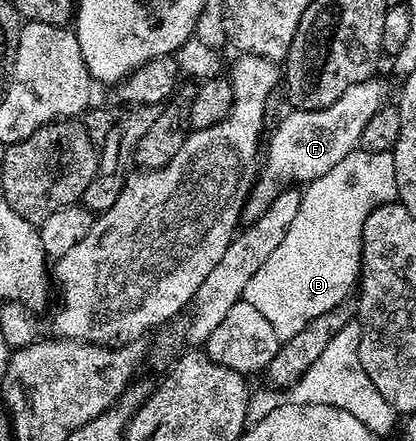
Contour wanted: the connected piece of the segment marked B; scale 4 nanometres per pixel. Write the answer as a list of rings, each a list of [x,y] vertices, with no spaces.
[[[353,151],[347,157],[341,159],[341,162],[333,169],[326,171],[325,174],[308,183],[302,189],[301,195],[301,206],[297,208],[297,218],[293,218],[293,226],[289,226],[289,230],[285,232],[285,239],[281,242],[281,246],[277,246],[277,250],[273,250],[273,254],[269,254],[269,259],[265,262],[265,266],[261,266],[261,270],[257,270],[257,274],[253,274],[253,278],[249,280],[249,286],[245,286],[243,291],[243,299],[247,300],[249,306],[253,306],[267,319],[273,326],[273,330],[277,330],[280,341],[292,340],[293,337],[300,334],[301,330],[305,330],[315,318],[325,315],[327,312],[333,311],[334,308],[342,305],[347,300],[346,296],[350,292],[352,295],[363,266],[363,231],[365,230],[365,220],[369,218],[369,214],[377,206],[390,204],[397,197],[397,178],[395,177],[395,167],[393,166],[391,153]]]

